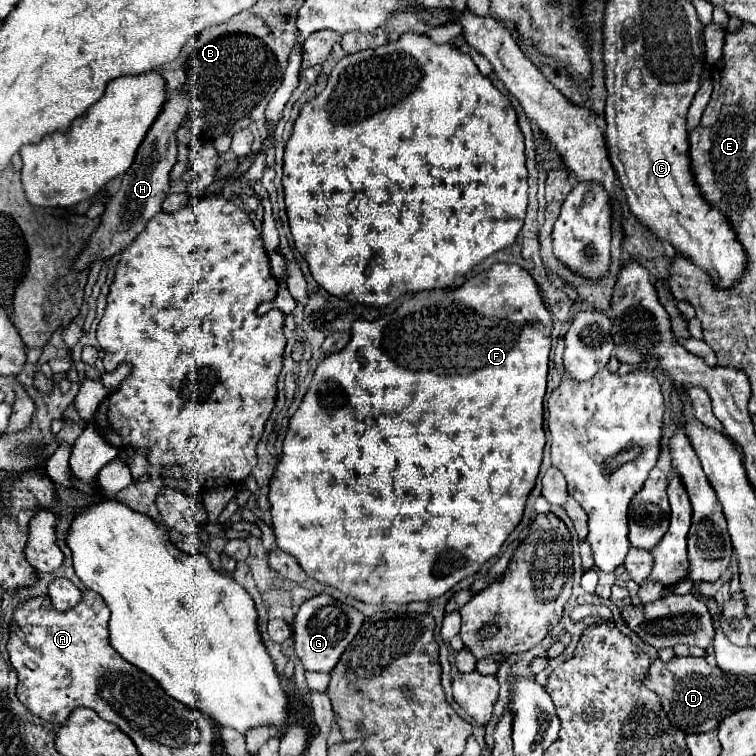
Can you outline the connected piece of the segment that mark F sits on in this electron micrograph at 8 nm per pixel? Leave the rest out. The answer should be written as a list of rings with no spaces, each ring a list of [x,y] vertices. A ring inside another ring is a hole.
[[[494,264],[488,272],[468,278],[454,292],[440,292],[440,296],[426,298],[416,296],[414,300],[406,300],[390,316],[374,322],[356,320],[352,324],[350,342],[344,350],[330,354],[320,362],[300,408],[290,420],[282,458],[270,482],[268,496],[272,504],[272,530],[278,534],[278,548],[294,556],[310,578],[366,604],[426,602],[442,596],[460,580],[472,576],[472,562],[482,566],[496,556],[504,540],[522,520],[526,498],[540,472],[546,444],[542,400],[546,394],[550,330],[552,314],[546,310],[532,276],[518,264]]]

